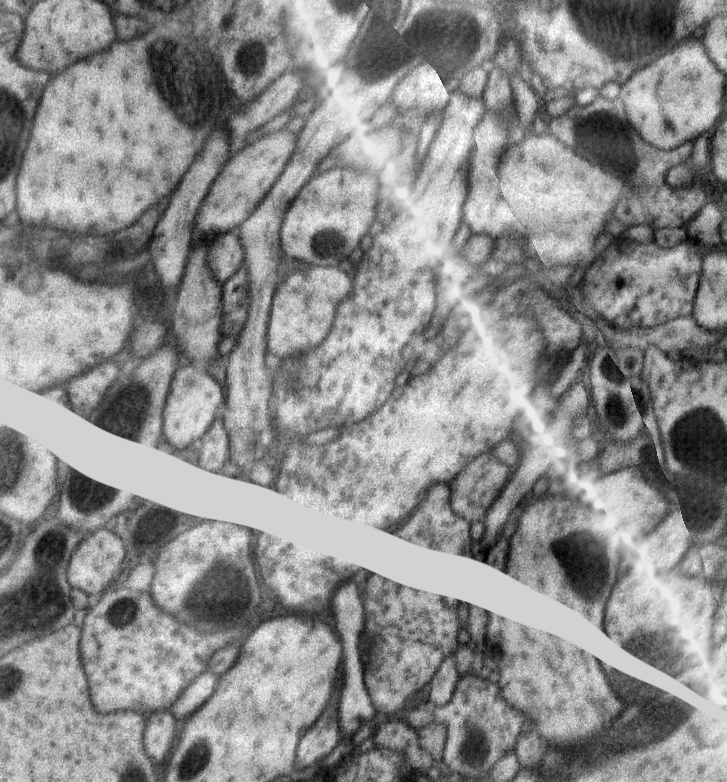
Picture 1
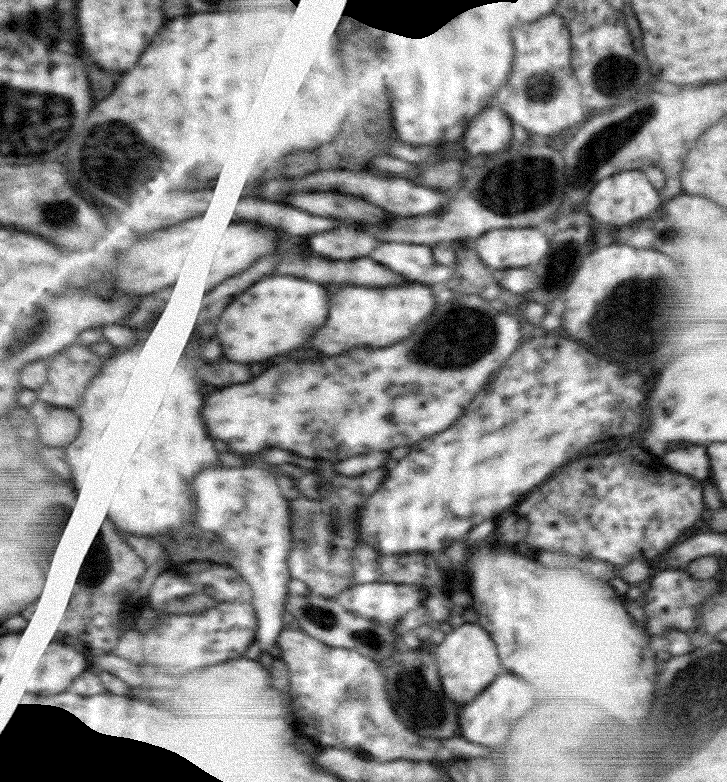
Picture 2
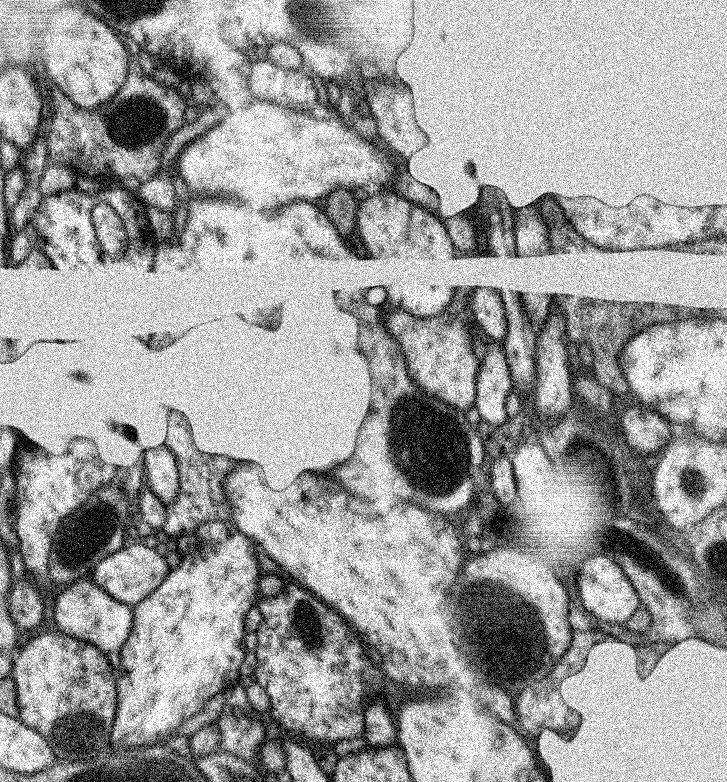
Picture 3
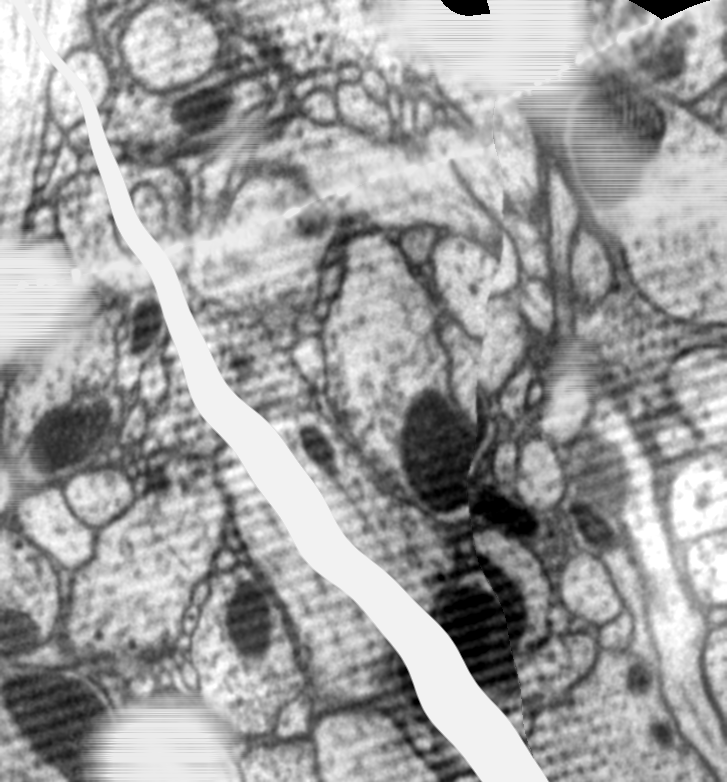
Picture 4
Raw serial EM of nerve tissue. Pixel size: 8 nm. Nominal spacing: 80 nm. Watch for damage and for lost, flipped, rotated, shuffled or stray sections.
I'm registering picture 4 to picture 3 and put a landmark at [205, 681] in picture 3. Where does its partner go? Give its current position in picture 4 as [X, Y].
[141, 640]

